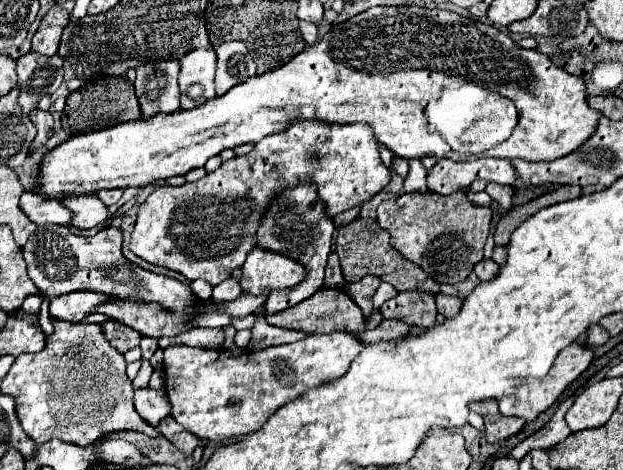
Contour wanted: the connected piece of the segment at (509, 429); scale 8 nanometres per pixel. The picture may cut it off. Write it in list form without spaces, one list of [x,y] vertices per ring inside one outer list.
[[[481,400],[481,402],[473,402],[469,404],[469,410],[477,412],[483,416],[485,422],[485,438],[487,442],[499,442],[499,440],[507,440],[509,436],[517,434],[525,420],[523,418],[509,418],[503,416],[499,412],[497,400]]]

